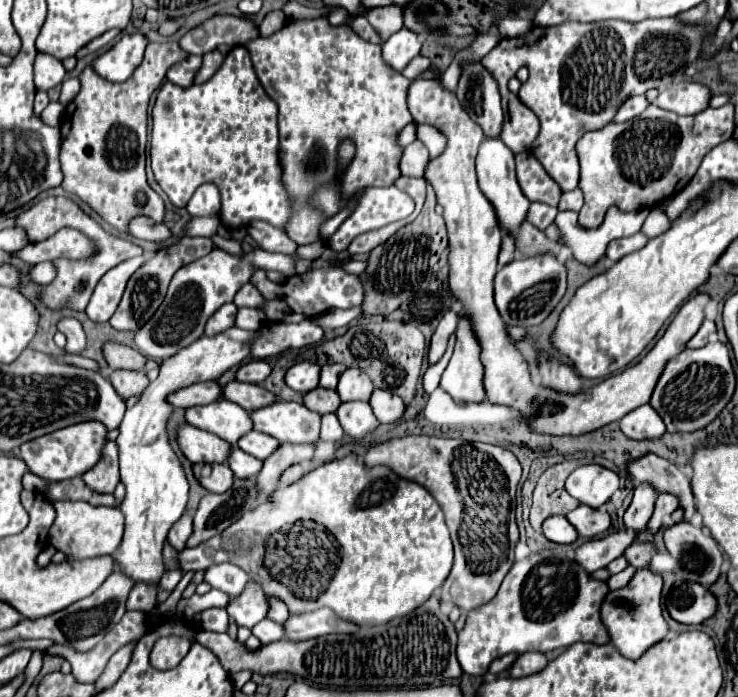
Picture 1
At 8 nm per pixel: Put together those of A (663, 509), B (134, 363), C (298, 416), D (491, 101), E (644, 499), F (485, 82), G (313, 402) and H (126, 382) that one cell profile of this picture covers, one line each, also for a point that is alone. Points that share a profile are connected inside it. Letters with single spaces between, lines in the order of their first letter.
A
B
C
D F
E
G
H

